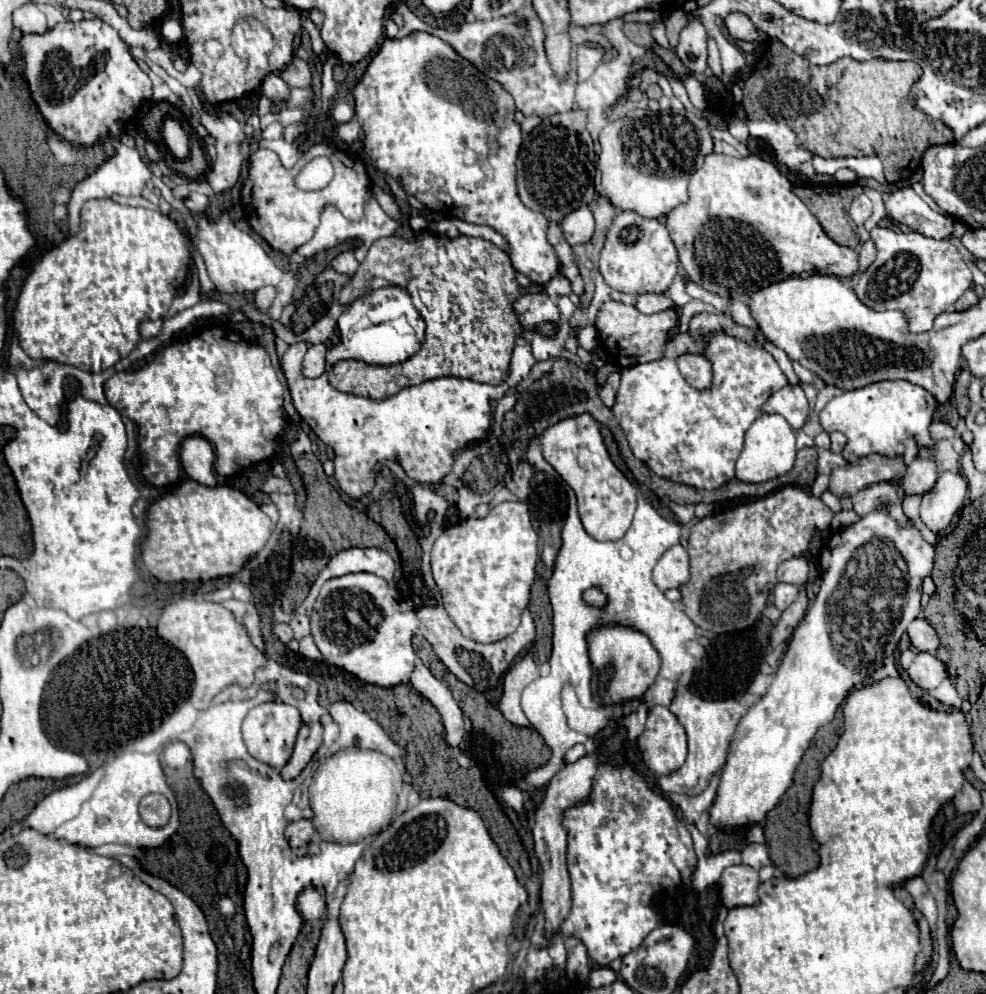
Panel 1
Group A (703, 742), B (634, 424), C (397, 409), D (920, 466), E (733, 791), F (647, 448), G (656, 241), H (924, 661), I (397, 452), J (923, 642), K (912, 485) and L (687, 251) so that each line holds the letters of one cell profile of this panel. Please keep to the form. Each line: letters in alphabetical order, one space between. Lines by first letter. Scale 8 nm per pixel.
A
B F
C I
D K
E
G
H
J
L

